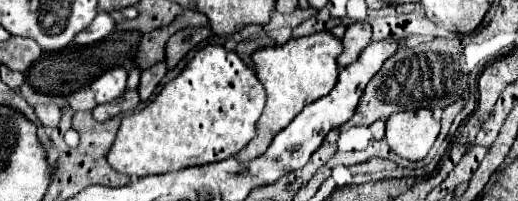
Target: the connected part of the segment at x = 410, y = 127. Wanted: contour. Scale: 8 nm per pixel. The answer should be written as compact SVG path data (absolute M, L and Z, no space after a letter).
M422 107L416 111L400 111L390 115L390 119L386 121L386 143L390 145L390 149L394 153L398 153L400 157L408 159L408 161L420 161L428 155L432 143L436 141L440 133L440 123L432 117L432 111Z

